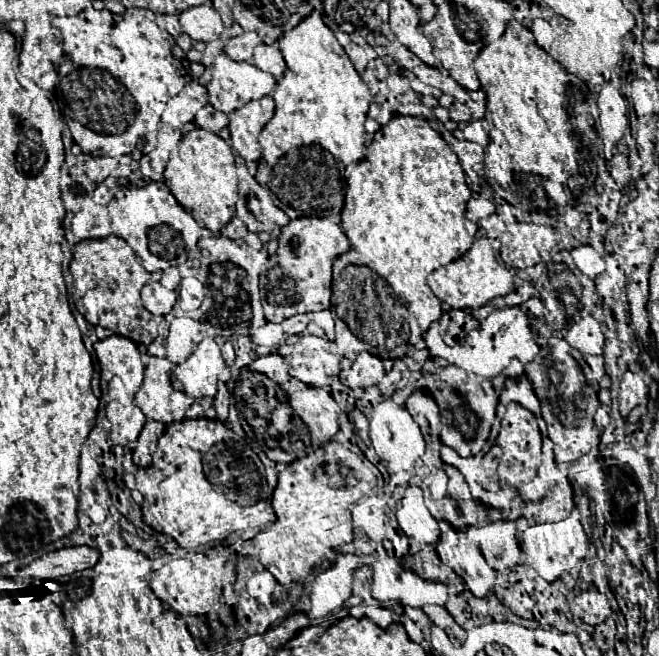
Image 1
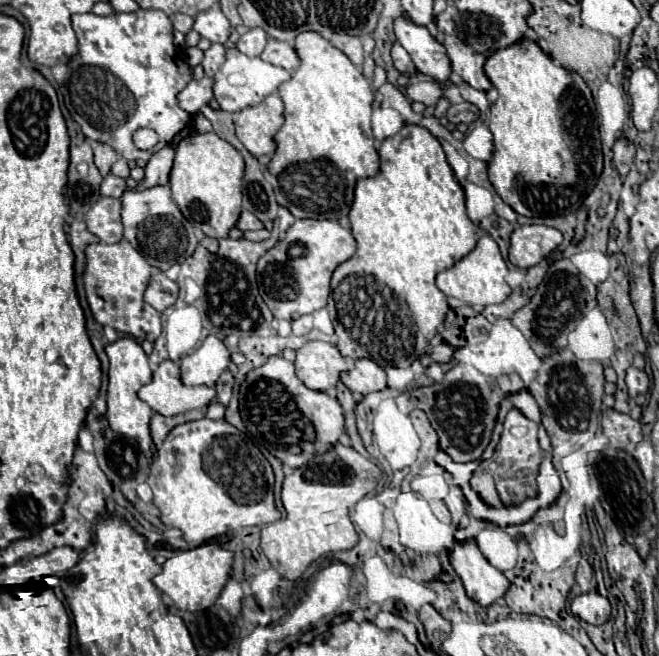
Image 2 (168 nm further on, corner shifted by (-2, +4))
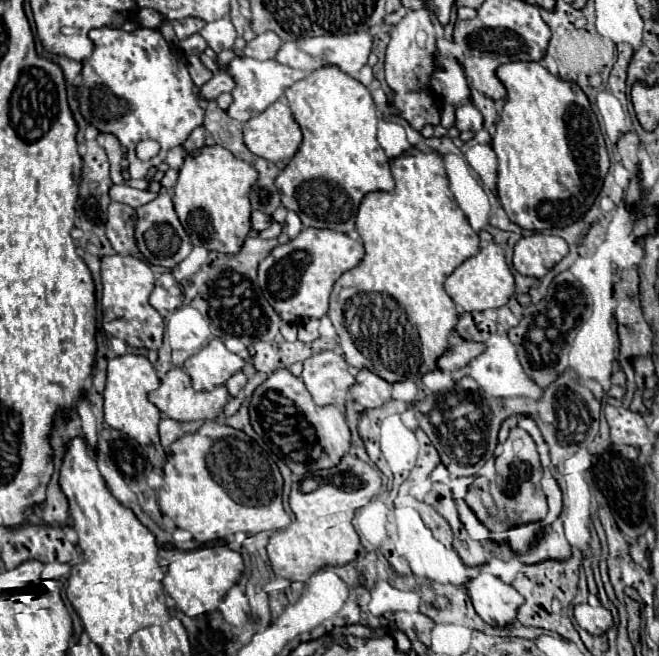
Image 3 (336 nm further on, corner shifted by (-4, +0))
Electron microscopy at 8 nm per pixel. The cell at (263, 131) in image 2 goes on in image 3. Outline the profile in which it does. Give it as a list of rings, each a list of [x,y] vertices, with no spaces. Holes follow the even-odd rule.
[[[275,101],[263,113],[243,123],[243,141],[247,149],[267,161],[291,159],[301,143],[301,129],[295,123],[291,109]]]

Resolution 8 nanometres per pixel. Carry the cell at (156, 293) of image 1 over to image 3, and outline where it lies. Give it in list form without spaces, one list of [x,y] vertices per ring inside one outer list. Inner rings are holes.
[[[165,271],[157,281],[155,281],[155,289],[149,297],[151,307],[155,307],[161,315],[169,315],[171,311],[175,311],[181,303],[183,303],[183,293],[181,293],[181,285],[173,279],[173,275],[169,271]]]

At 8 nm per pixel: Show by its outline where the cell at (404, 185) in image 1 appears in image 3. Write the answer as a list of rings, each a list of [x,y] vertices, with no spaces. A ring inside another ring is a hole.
[[[413,147],[411,151],[399,155],[397,159],[391,159],[391,173],[393,173],[393,179],[395,179],[395,191],[387,193],[387,191],[375,191],[375,193],[367,193],[359,205],[359,211],[357,211],[357,231],[363,239],[363,245],[365,245],[365,257],[363,261],[345,271],[335,287],[333,287],[333,293],[331,293],[331,303],[329,303],[329,319],[333,323],[333,327],[337,329],[337,335],[339,335],[339,345],[343,349],[343,355],[345,355],[345,361],[357,369],[369,369],[373,371],[375,375],[383,377],[385,381],[389,383],[395,383],[395,381],[405,381],[405,379],[411,379],[411,381],[419,381],[425,373],[433,371],[435,369],[435,361],[437,357],[441,357],[447,349],[447,339],[457,323],[457,309],[455,309],[455,303],[453,299],[445,293],[443,289],[443,281],[453,273],[453,269],[457,265],[461,265],[465,259],[477,255],[479,251],[479,235],[471,229],[465,213],[459,209],[453,193],[449,191],[449,181],[447,181],[447,173],[445,173],[445,167],[443,167],[443,159],[437,151],[429,151],[429,153],[423,153],[419,151],[417,147]]]

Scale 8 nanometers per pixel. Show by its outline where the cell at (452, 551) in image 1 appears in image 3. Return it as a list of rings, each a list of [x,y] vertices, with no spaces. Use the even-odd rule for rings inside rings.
[[[479,571],[477,577],[469,579],[467,591],[479,617],[493,627],[513,623],[517,619],[519,605],[525,603],[513,585],[507,585],[499,577],[485,571]]]

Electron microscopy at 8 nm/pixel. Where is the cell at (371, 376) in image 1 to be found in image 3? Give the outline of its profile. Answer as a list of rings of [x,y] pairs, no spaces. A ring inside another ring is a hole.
[[[361,369],[355,379],[355,385],[349,387],[349,395],[363,407],[379,407],[391,399],[391,383],[377,377],[369,369]]]

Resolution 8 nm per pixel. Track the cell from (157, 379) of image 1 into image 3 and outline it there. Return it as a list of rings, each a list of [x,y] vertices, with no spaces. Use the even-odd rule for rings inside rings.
[[[179,367],[167,371],[161,379],[159,389],[149,393],[149,401],[163,415],[175,421],[215,419],[227,399],[229,393],[223,385],[215,387],[213,391],[195,391],[191,387],[189,375]]]

